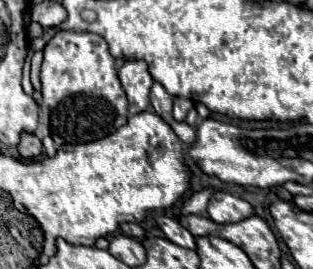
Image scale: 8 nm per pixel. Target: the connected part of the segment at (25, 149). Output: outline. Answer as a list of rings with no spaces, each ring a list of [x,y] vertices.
[[[22,133],[20,143],[18,143],[18,151],[22,157],[32,159],[32,157],[38,157],[42,153],[42,143],[34,133]]]

